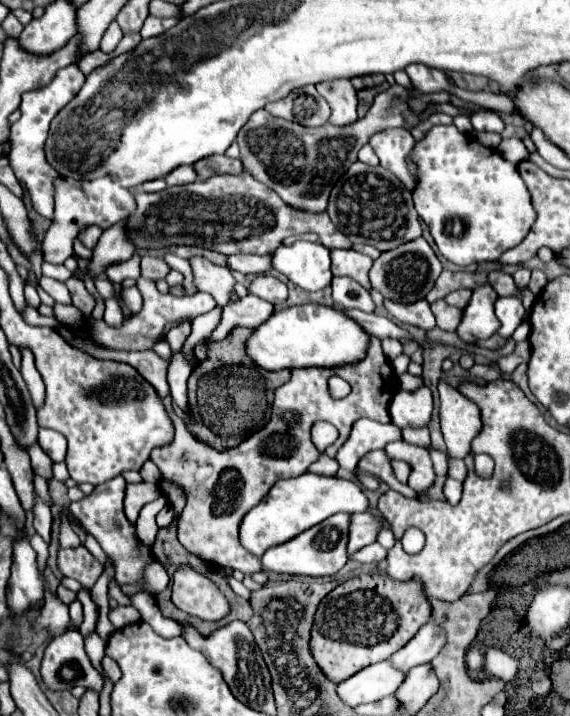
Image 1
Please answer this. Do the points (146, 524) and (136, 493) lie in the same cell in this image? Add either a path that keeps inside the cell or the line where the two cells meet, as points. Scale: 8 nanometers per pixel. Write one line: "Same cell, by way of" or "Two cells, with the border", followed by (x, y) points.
Two cells, with the border (134, 523), (138, 520), (143, 506), (155, 501), (162, 495)

